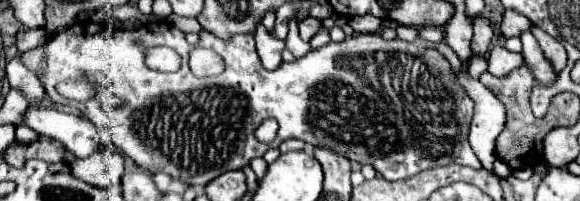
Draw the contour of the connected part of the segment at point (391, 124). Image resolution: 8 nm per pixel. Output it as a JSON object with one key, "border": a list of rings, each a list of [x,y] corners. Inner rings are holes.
{"border":[[[160,21],[160,23],[148,23],[148,25],[142,25],[138,29],[114,29],[114,31],[108,31],[106,27],[100,29],[98,25],[94,23],[76,23],[72,25],[70,29],[66,31],[60,31],[58,35],[50,37],[46,45],[38,47],[38,49],[32,49],[32,51],[26,51],[24,53],[24,61],[30,65],[30,67],[40,67],[44,65],[44,87],[46,87],[46,93],[50,99],[58,101],[58,93],[56,93],[56,83],[60,81],[66,81],[66,79],[78,79],[80,75],[84,73],[90,73],[94,81],[102,79],[102,93],[110,93],[110,95],[116,95],[124,101],[122,109],[112,109],[106,101],[104,95],[98,95],[96,99],[90,99],[86,103],[82,103],[82,113],[86,117],[90,117],[90,121],[106,131],[110,135],[110,141],[116,145],[118,151],[122,151],[126,157],[130,157],[138,167],[142,167],[144,171],[148,173],[166,173],[170,175],[172,179],[178,179],[182,181],[184,185],[208,185],[212,179],[216,179],[218,175],[226,173],[226,171],[232,171],[232,169],[242,169],[246,165],[250,165],[250,161],[254,157],[262,157],[266,149],[272,149],[272,147],[278,147],[282,141],[286,139],[302,139],[304,143],[312,145],[312,147],[326,147],[326,149],[332,149],[334,153],[340,153],[344,155],[346,159],[350,161],[356,161],[360,165],[366,165],[370,163],[384,179],[388,181],[396,181],[396,179],[406,179],[406,177],[412,177],[424,169],[430,169],[430,167],[440,167],[440,165],[468,165],[468,167],[480,167],[478,163],[478,157],[472,153],[472,147],[468,143],[468,125],[470,125],[470,115],[472,115],[472,103],[470,103],[470,97],[468,93],[464,91],[464,87],[458,83],[458,77],[456,73],[450,69],[450,63],[446,61],[446,57],[442,53],[438,53],[436,49],[424,49],[424,47],[416,47],[412,43],[406,43],[402,39],[394,39],[394,41],[384,41],[380,35],[356,35],[356,37],[346,37],[342,43],[328,43],[316,51],[308,51],[304,57],[292,61],[292,63],[280,63],[278,69],[274,71],[268,71],[262,67],[260,59],[258,59],[258,53],[256,53],[256,45],[254,45],[254,35],[232,35],[228,41],[224,39],[218,39],[216,35],[210,33],[210,49],[214,49],[216,53],[220,53],[220,57],[224,57],[224,63],[226,63],[226,69],[222,75],[218,77],[196,77],[190,67],[188,67],[188,53],[192,49],[192,45],[186,43],[184,39],[184,33],[174,27],[172,23],[166,23],[166,21]],[[152,45],[168,45],[172,49],[176,49],[180,55],[182,55],[182,67],[178,73],[160,73],[160,71],[152,71],[152,69],[146,69],[144,63],[142,63],[142,55],[144,55],[144,49],[152,47]],[[264,119],[276,119],[278,121],[278,135],[272,143],[262,143],[256,139],[254,131],[258,129],[258,125],[264,121]],[[428,143],[434,143],[434,159],[426,157],[426,145]]]}

